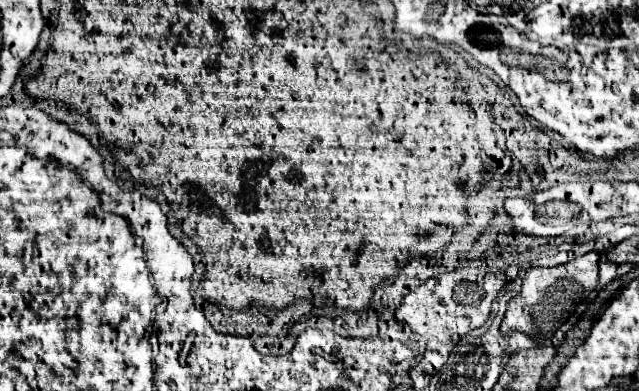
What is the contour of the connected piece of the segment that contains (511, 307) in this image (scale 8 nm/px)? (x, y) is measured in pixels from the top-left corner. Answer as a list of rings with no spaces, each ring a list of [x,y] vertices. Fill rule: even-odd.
[[[597,250],[587,252],[581,258],[575,258],[567,264],[553,266],[553,268],[527,268],[521,270],[523,290],[507,304],[505,318],[501,322],[501,332],[511,334],[515,330],[527,334],[531,340],[543,340],[551,338],[575,312],[577,304],[583,302],[599,282],[599,258],[601,254]]]

